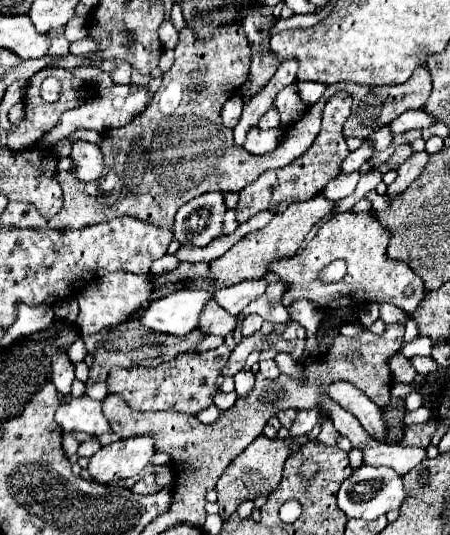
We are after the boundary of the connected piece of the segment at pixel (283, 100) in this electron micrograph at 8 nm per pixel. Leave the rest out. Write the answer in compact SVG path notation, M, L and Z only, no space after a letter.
M297 82L289 84L287 88L283 88L277 98L275 98L275 108L281 114L281 122L283 124L293 124L297 120L301 120L301 116L307 110L307 104L299 98L299 90L297 90Z

